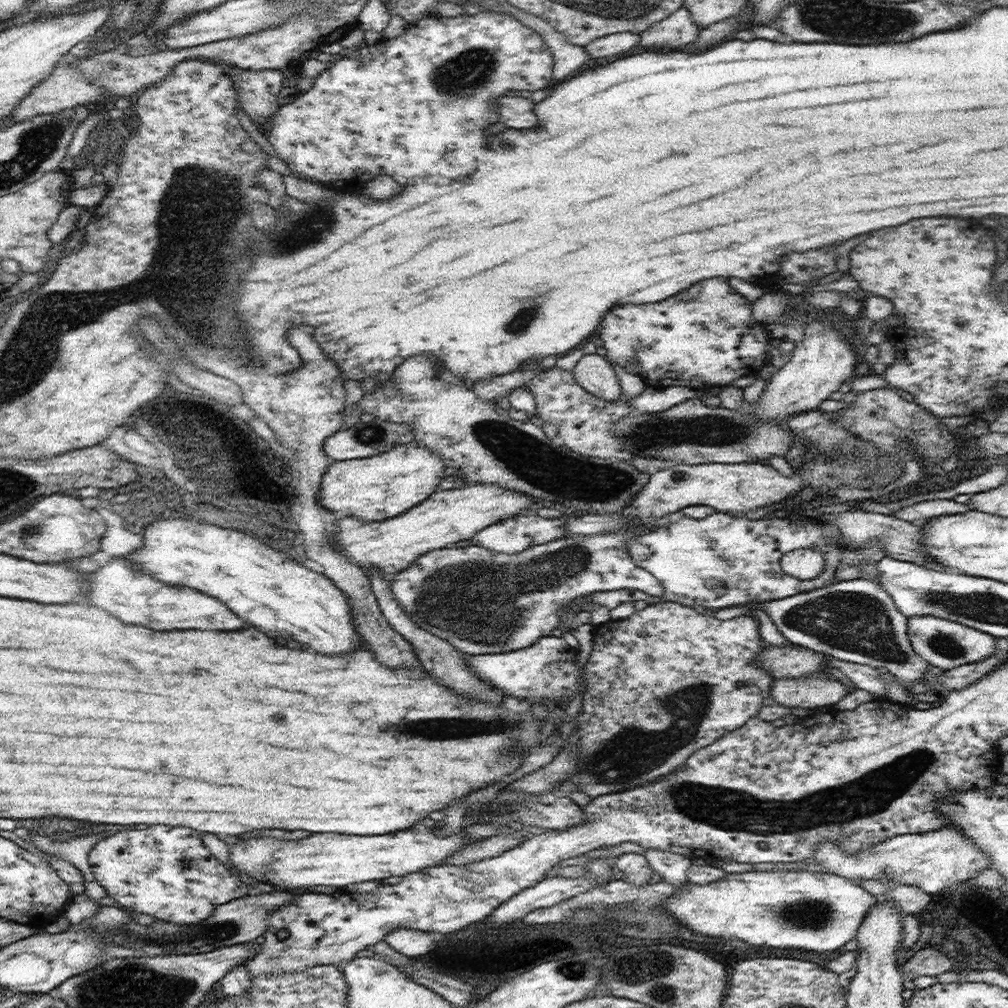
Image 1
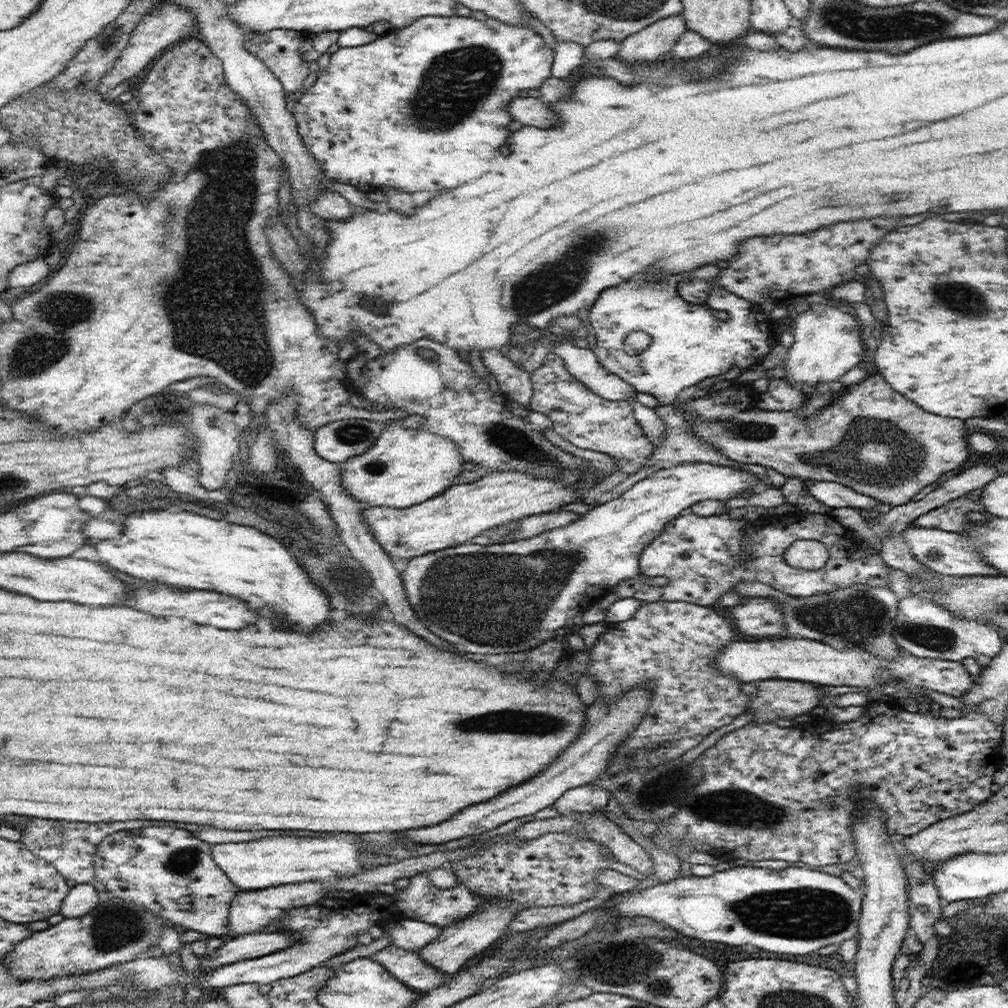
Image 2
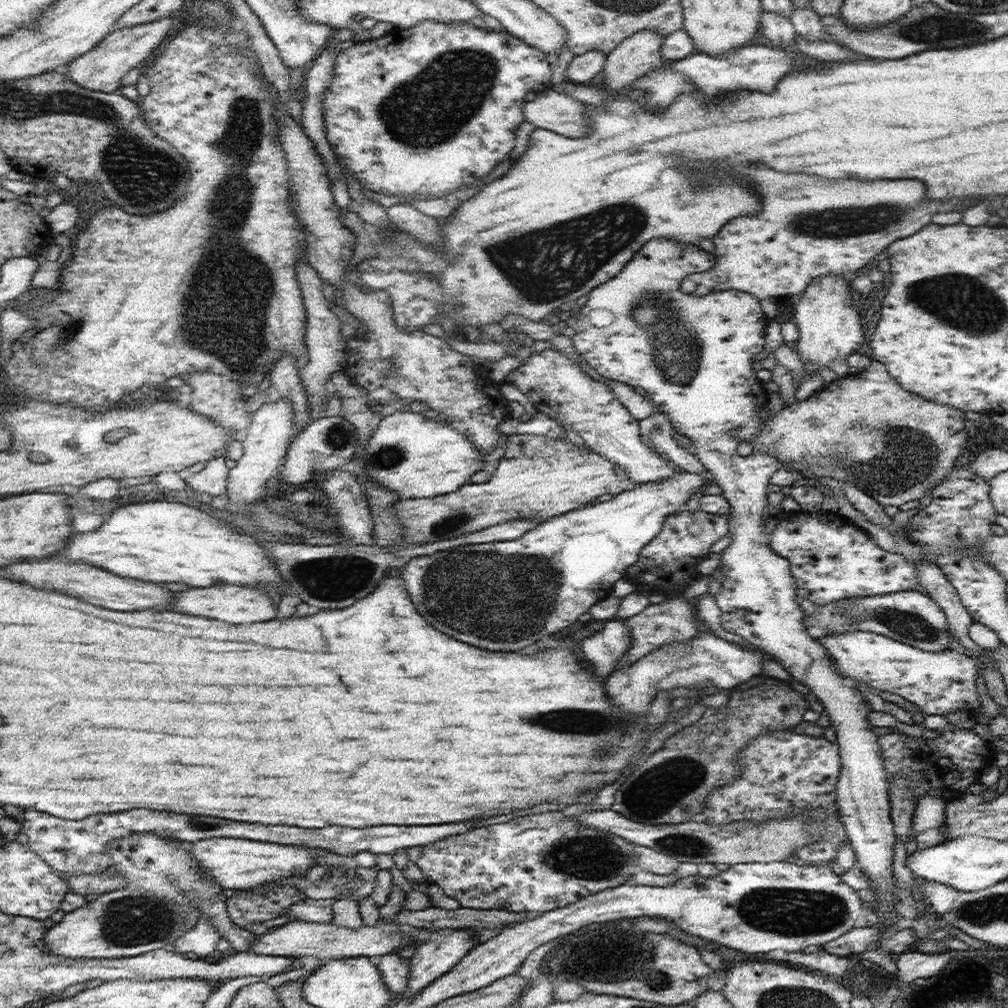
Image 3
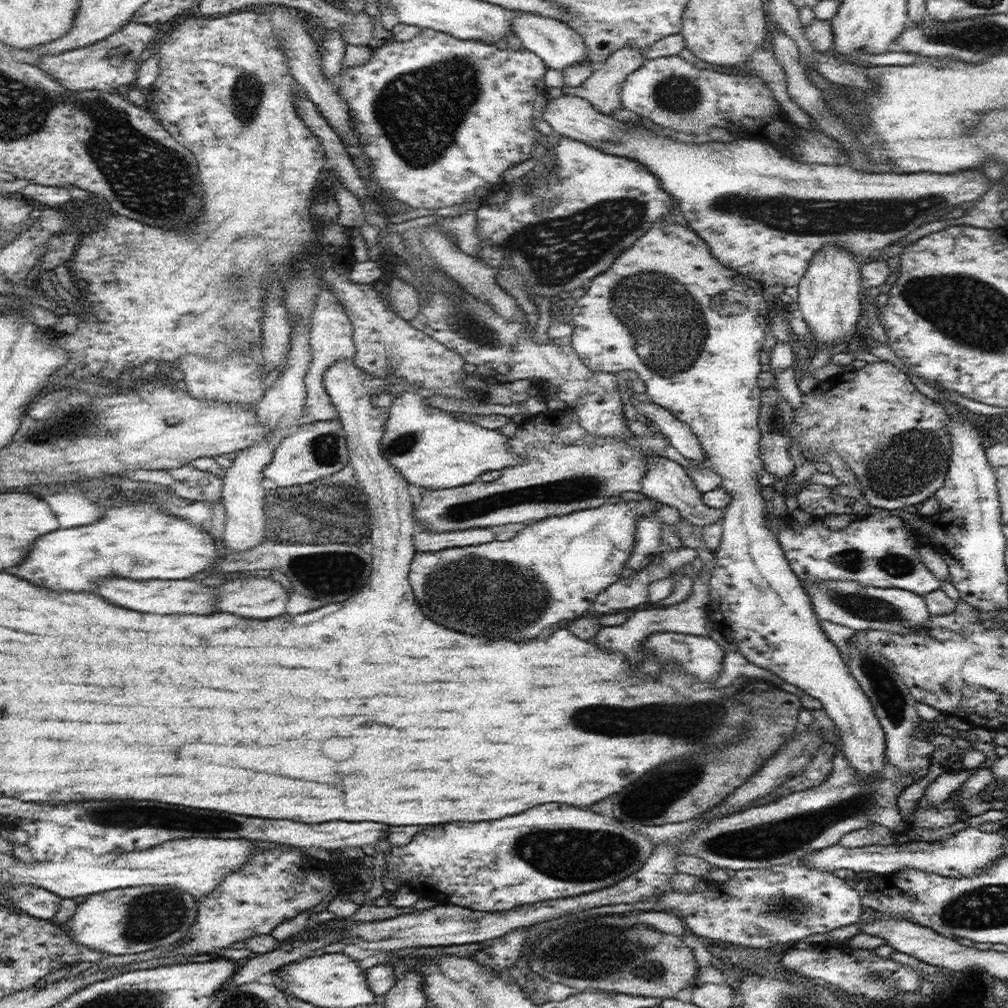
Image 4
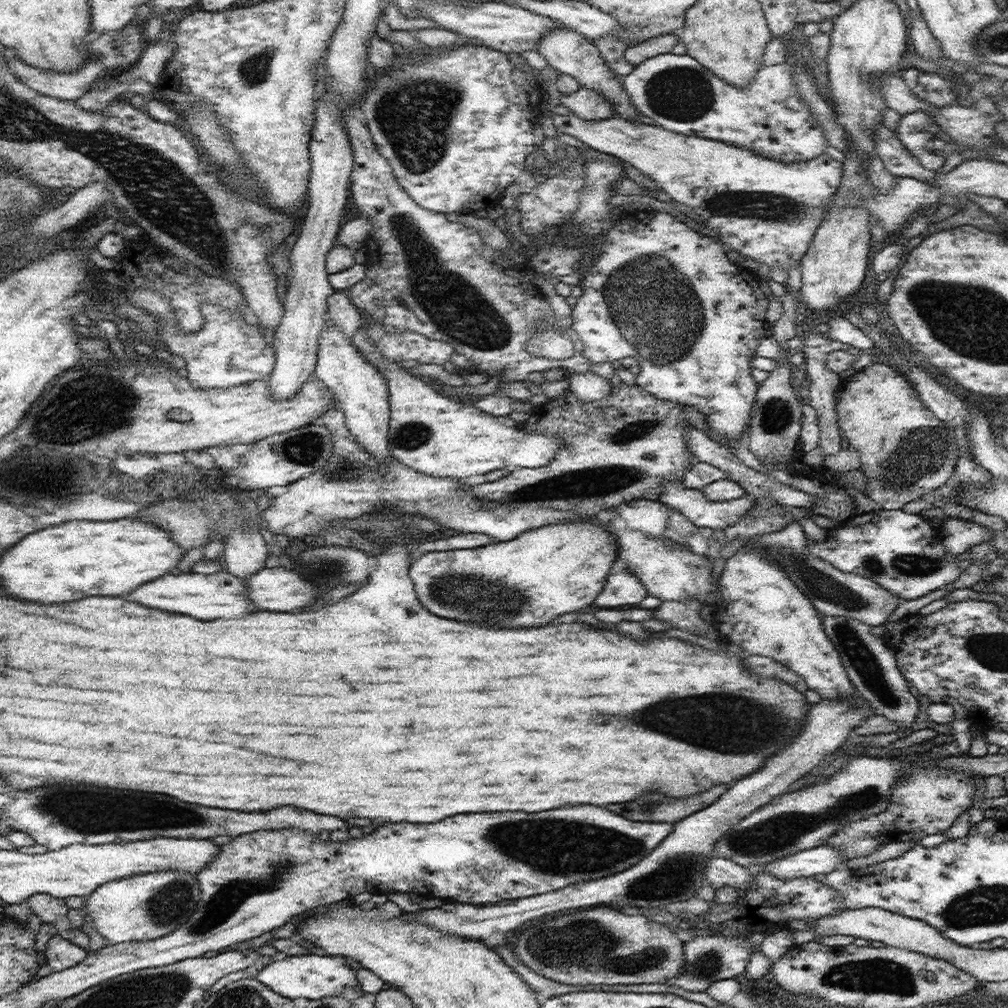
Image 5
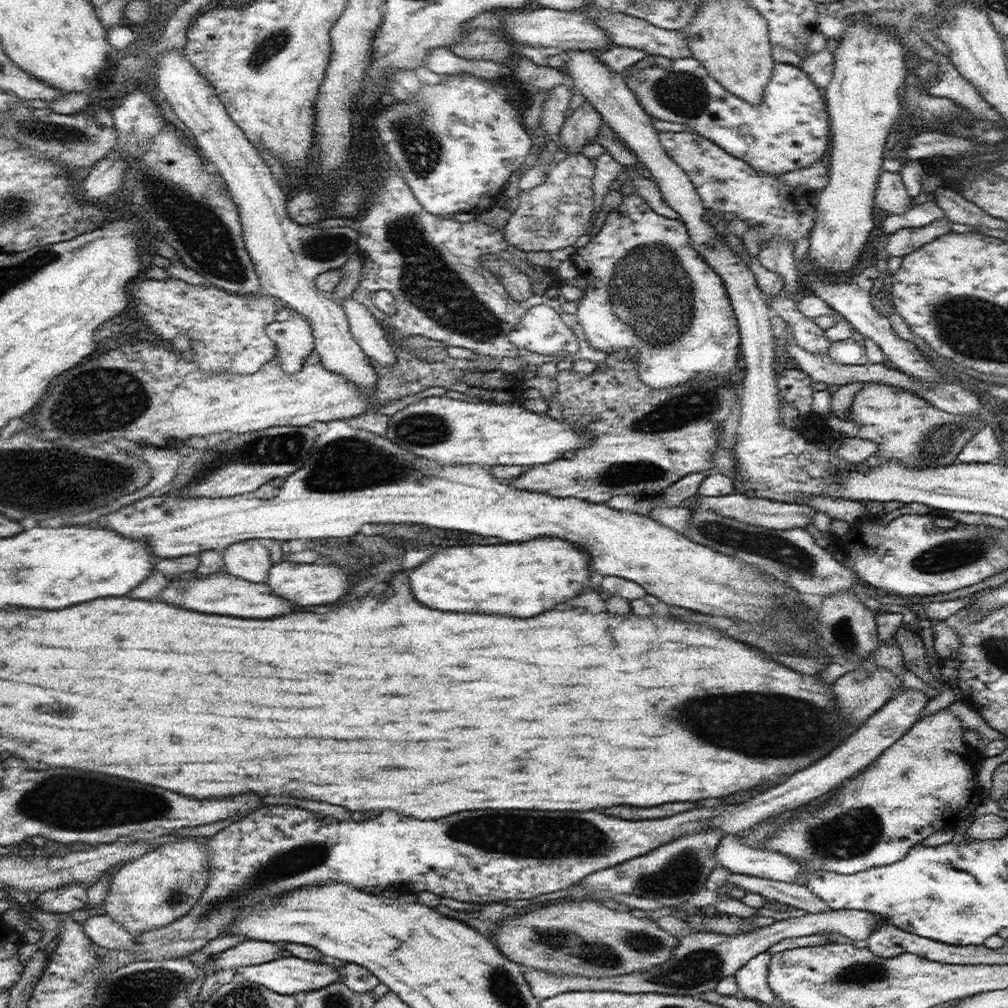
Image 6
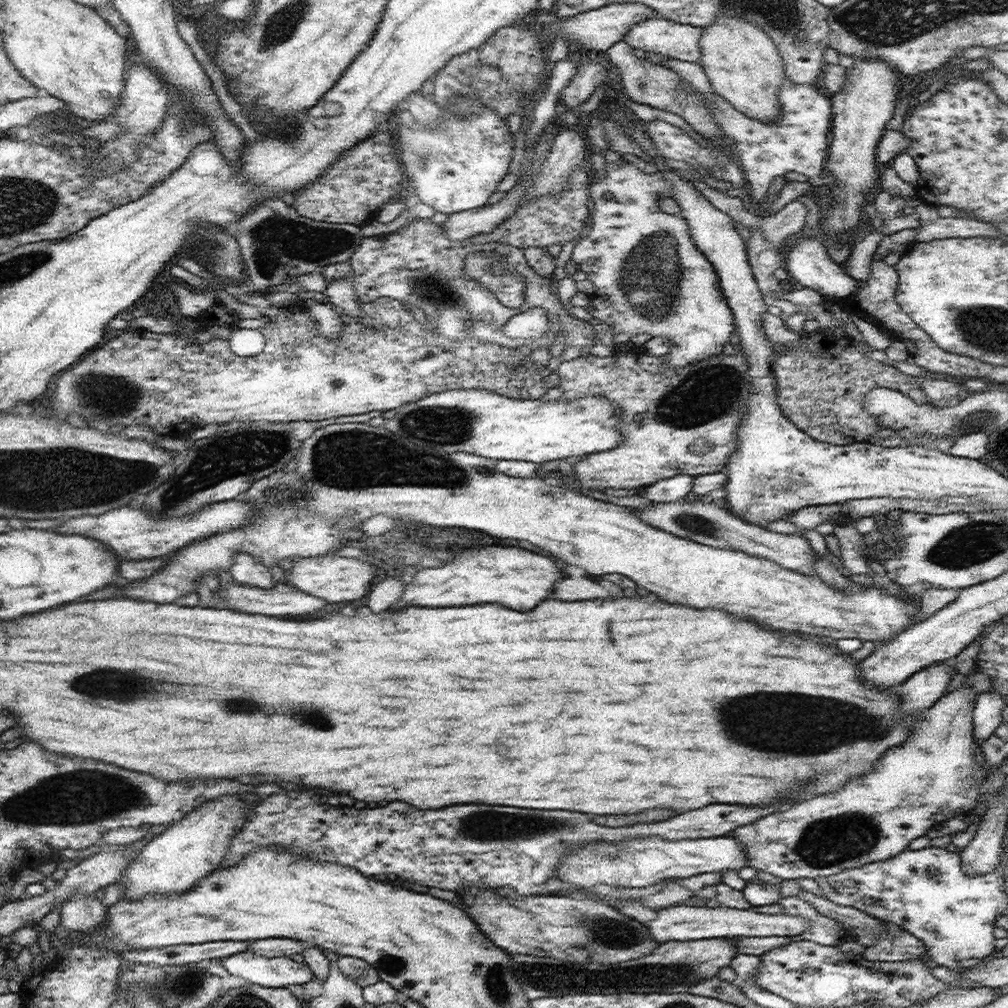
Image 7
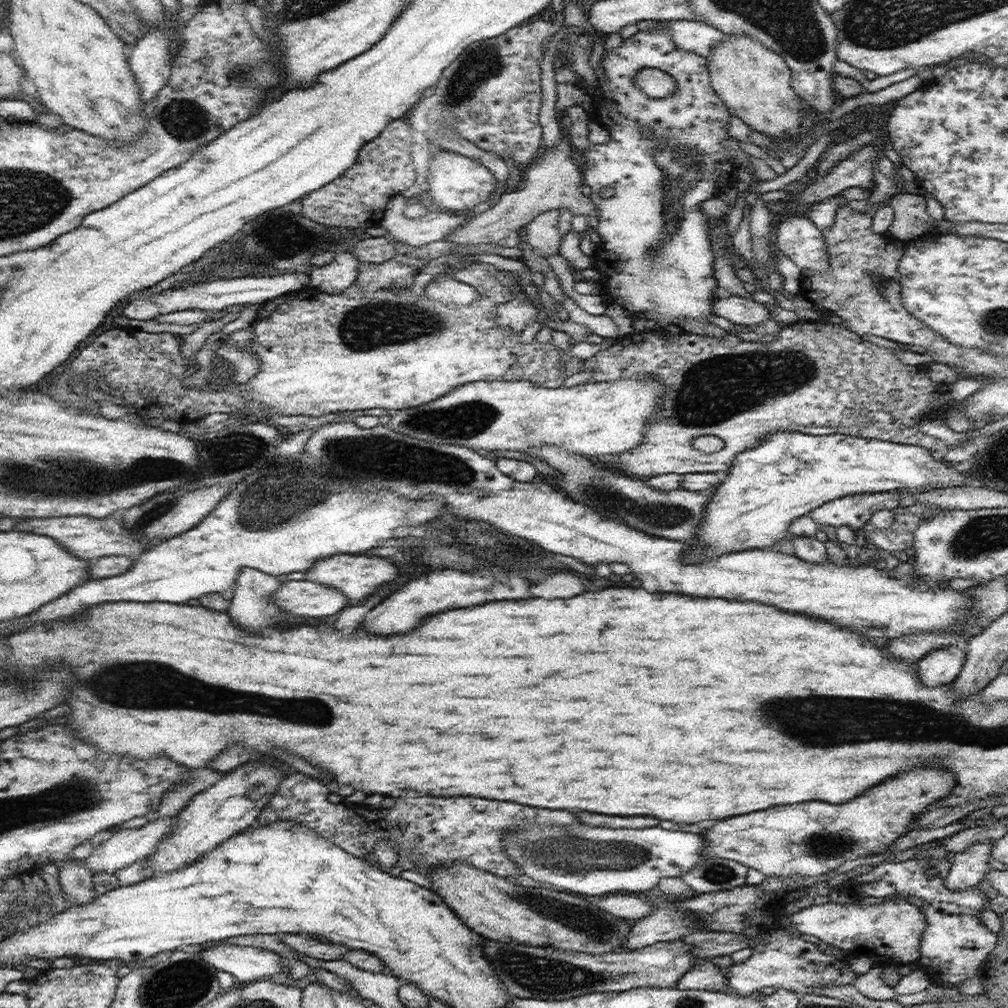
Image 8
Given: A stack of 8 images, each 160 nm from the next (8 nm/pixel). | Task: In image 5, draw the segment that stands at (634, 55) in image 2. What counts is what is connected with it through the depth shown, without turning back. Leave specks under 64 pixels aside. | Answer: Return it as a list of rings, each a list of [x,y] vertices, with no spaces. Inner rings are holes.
[[[582,86],[572,94],[562,95],[557,104],[569,108],[580,120],[586,122],[598,122],[616,115],[610,99],[606,100],[596,89]]]

